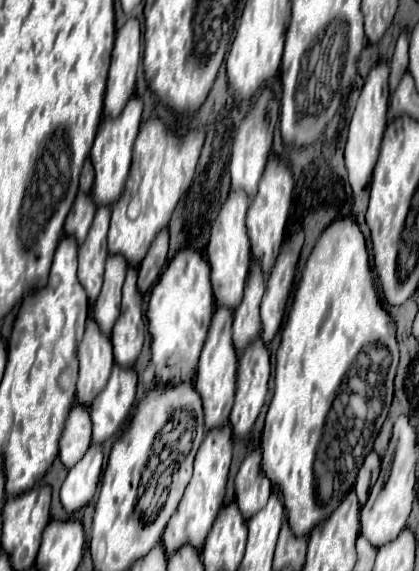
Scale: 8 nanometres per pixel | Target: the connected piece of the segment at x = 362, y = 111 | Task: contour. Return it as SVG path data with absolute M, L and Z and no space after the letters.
M385 62L377 64L369 72L365 86L361 90L361 96L359 96L357 108L353 112L351 124L349 124L349 136L347 136L347 146L345 146L345 166L349 172L349 184L355 194L359 194L369 184L373 168L379 158L381 138L383 138L383 132L387 126L387 100L389 100L387 78L389 78L389 66Z

